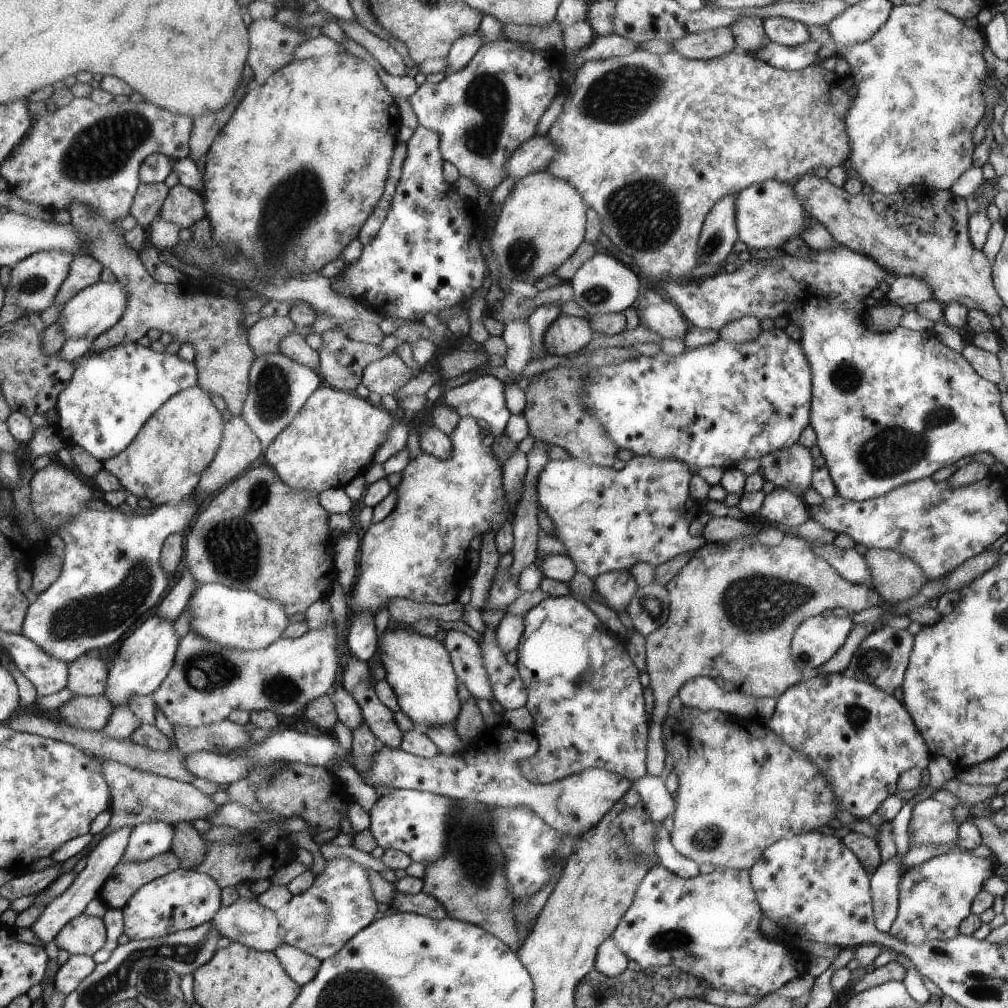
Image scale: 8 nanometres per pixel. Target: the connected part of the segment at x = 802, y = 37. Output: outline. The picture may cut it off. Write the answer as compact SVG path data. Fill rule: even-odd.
M773 15L765 17L762 23L768 40L778 45L794 47L810 39L807 26L802 22Z

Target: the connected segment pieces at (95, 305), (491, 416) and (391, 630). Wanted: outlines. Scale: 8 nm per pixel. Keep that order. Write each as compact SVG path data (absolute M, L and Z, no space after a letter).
M117 280L114 284L95 283L73 296L64 305L57 322L71 339L78 339L79 337L96 339L98 336L104 335L105 332L113 328L123 318L126 302L127 296L123 282Z
M481 375L443 394L443 405L461 417L485 420L493 437L504 432L510 412L505 404L504 385L492 375Z
M395 622L378 638L378 653L385 671L384 679L391 686L400 711L411 720L414 728L451 725L459 712L457 679L451 657L442 641L409 629L409 625Z

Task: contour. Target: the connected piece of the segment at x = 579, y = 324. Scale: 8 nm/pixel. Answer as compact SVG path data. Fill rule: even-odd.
M559 313L557 318L544 330L544 350L552 355L573 354L593 339L593 330L583 317Z

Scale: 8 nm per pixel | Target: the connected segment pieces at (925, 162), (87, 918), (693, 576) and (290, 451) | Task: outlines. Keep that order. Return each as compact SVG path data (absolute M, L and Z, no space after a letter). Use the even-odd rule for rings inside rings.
M923 4L919 5L892 5L891 14L888 19L875 31L871 38L863 43L857 43L851 47L843 47L842 45L833 46L835 55L843 58L850 66L849 76L853 76L853 104L850 107L844 124L845 132L850 140L850 158L847 164L851 164L851 168L861 176L861 180L865 185L869 185L874 192L883 193L900 193L906 191L909 187L921 187L921 184L929 182L933 184L933 180L937 178L937 182L943 182L945 186L941 189L947 189L949 182L941 180L943 176L953 176L957 178L957 174L961 174L965 168L971 166L971 152L973 152L972 130L978 123L980 116L984 112L984 100L981 94L982 80L990 74L985 68L981 49L985 45L984 38L981 38L977 30L963 27L962 21L949 13L938 8L931 8Z
M80 914L67 923L54 938L59 949L69 954L85 954L93 956L107 942L107 926L103 917Z
M785 533L776 545L761 544L753 535L735 537L720 544L706 542L698 547L686 565L664 587L668 594L668 617L659 628L644 637L644 668L654 700L652 723L647 734L645 766L647 774L654 777L659 777L665 764L662 720L667 714L667 704L679 692L680 684L685 680L694 676L723 678L725 682L732 682L735 690L755 699L763 696L776 699L787 687L803 678L791 653L791 640L796 628L804 620L837 606L853 614L871 606L884 605L876 589L845 580L832 565L816 555L803 539L789 533Z
M321 383L309 395L296 418L271 443L263 447L260 458L292 489L320 493L328 488L344 487L356 476L363 475L371 466L377 450L384 444L395 422L395 415L381 405L370 404L367 398L361 399L354 393L340 391Z

